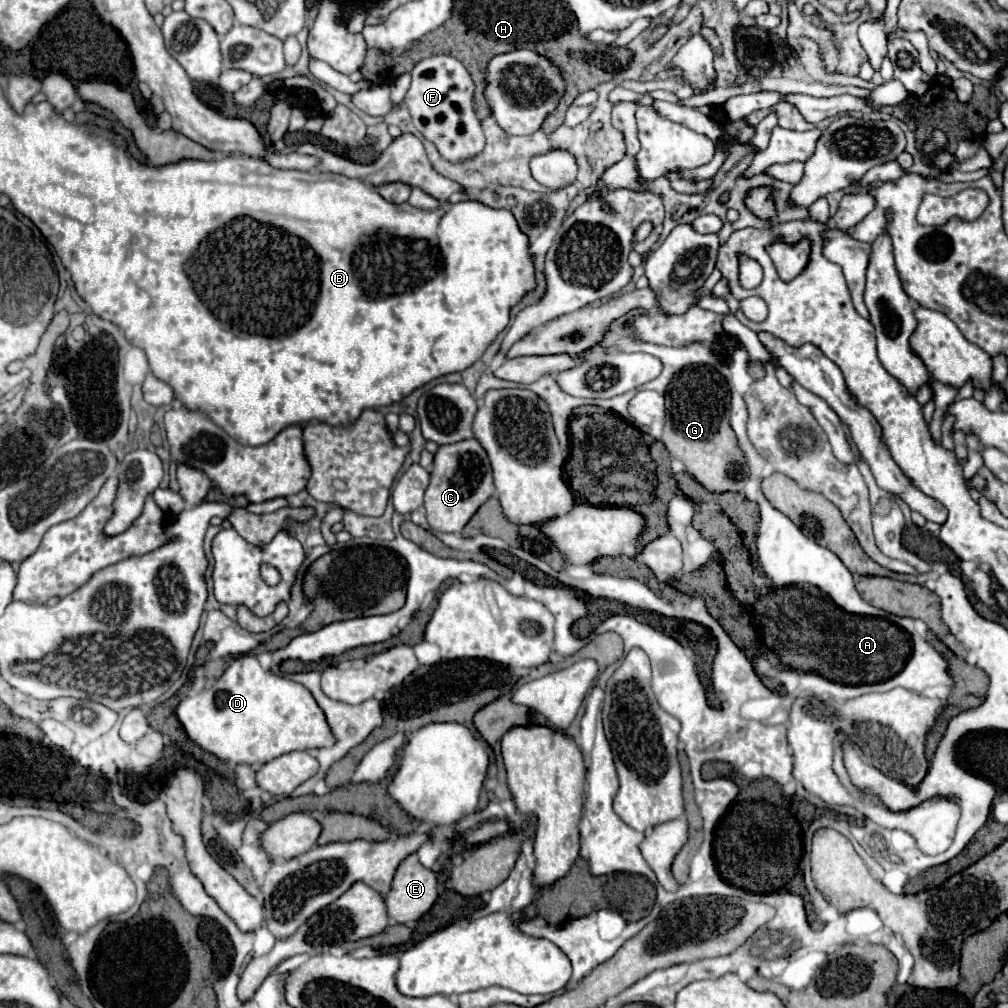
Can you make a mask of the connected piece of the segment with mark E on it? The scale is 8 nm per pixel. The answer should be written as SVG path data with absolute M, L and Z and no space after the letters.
M416 853L408 855L396 869L392 889L386 895L388 915L396 923L418 921L438 898L437 874L418 863Z

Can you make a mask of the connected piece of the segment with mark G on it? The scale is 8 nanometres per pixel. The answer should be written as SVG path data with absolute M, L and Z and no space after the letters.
M706 365L682 369L668 385L668 409L670 423L662 435L668 453L682 461L686 471L708 491L742 491L748 465L730 427L730 391L724 377Z

